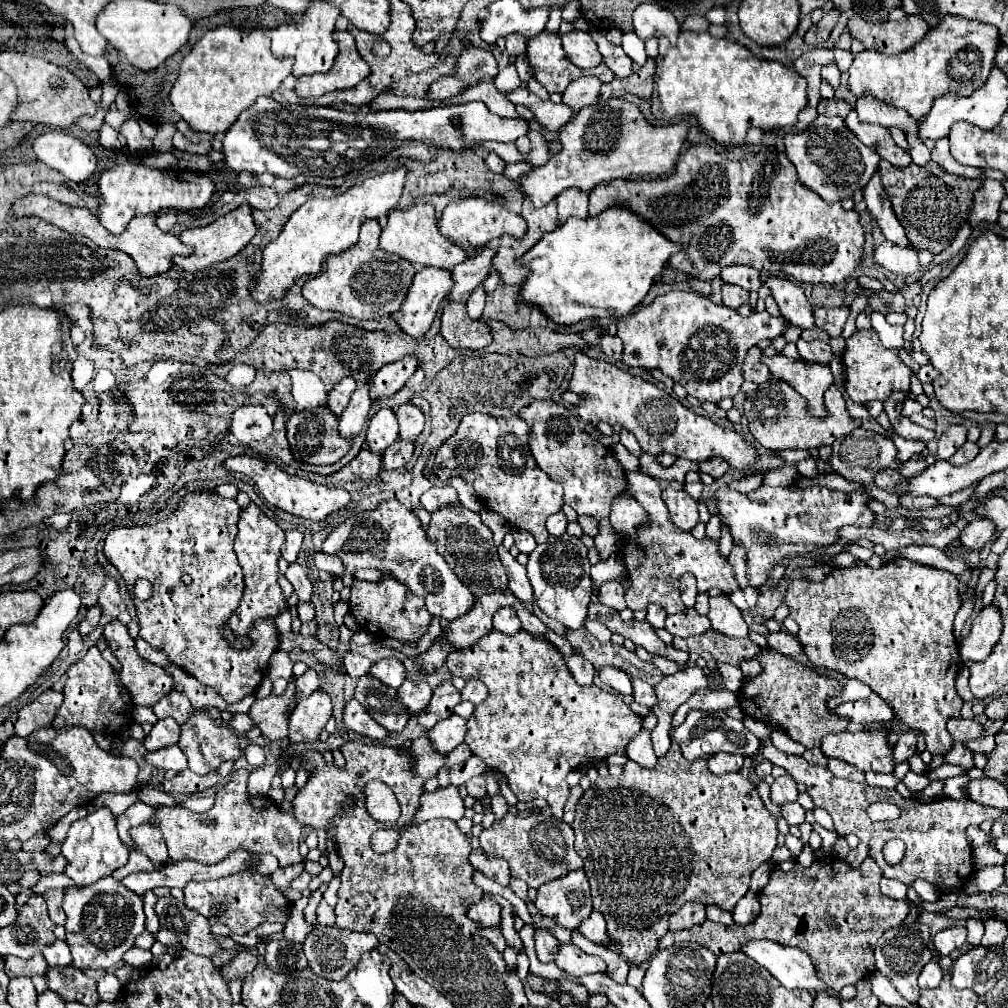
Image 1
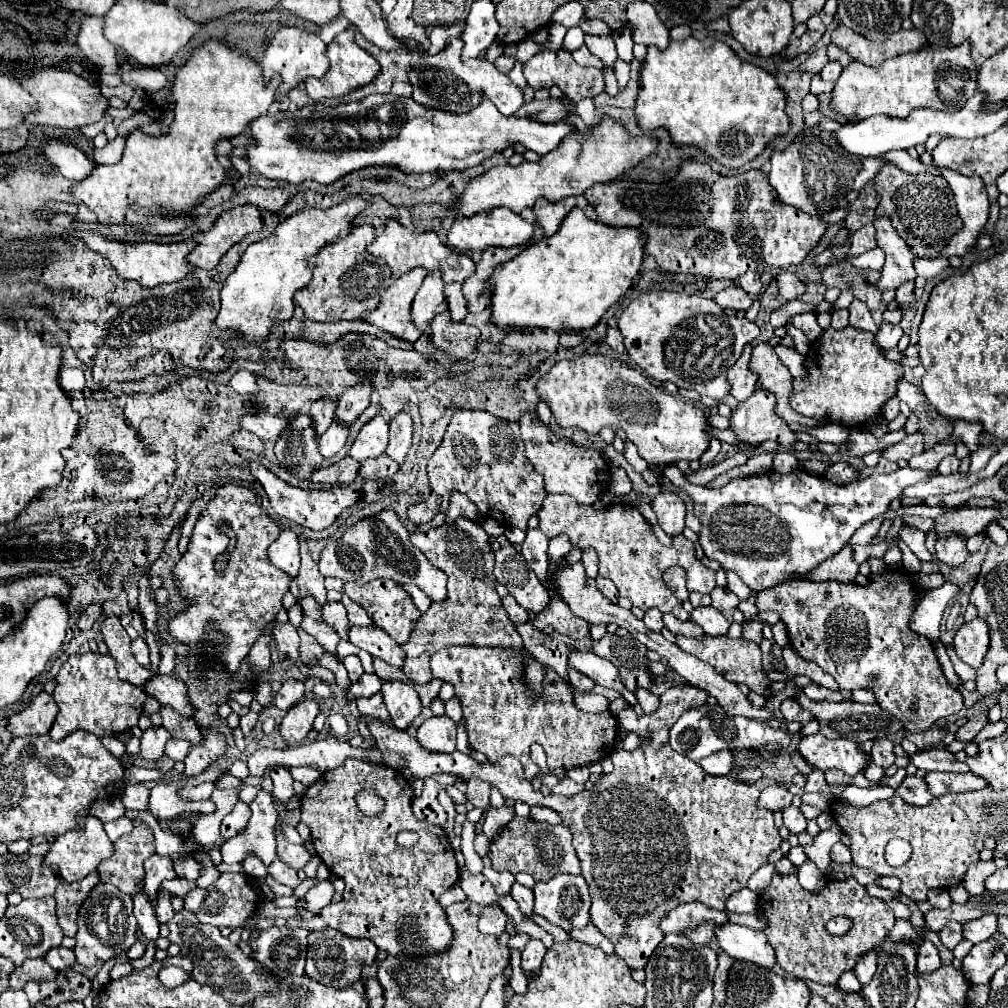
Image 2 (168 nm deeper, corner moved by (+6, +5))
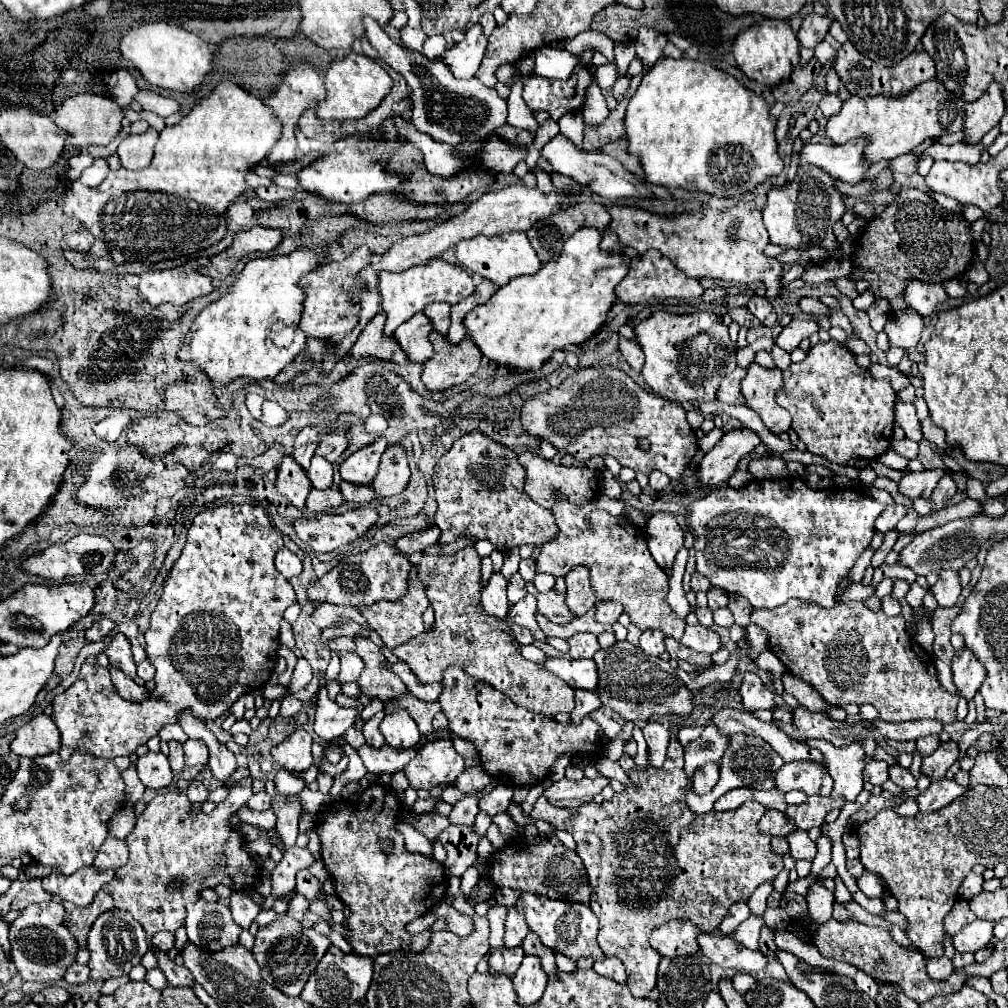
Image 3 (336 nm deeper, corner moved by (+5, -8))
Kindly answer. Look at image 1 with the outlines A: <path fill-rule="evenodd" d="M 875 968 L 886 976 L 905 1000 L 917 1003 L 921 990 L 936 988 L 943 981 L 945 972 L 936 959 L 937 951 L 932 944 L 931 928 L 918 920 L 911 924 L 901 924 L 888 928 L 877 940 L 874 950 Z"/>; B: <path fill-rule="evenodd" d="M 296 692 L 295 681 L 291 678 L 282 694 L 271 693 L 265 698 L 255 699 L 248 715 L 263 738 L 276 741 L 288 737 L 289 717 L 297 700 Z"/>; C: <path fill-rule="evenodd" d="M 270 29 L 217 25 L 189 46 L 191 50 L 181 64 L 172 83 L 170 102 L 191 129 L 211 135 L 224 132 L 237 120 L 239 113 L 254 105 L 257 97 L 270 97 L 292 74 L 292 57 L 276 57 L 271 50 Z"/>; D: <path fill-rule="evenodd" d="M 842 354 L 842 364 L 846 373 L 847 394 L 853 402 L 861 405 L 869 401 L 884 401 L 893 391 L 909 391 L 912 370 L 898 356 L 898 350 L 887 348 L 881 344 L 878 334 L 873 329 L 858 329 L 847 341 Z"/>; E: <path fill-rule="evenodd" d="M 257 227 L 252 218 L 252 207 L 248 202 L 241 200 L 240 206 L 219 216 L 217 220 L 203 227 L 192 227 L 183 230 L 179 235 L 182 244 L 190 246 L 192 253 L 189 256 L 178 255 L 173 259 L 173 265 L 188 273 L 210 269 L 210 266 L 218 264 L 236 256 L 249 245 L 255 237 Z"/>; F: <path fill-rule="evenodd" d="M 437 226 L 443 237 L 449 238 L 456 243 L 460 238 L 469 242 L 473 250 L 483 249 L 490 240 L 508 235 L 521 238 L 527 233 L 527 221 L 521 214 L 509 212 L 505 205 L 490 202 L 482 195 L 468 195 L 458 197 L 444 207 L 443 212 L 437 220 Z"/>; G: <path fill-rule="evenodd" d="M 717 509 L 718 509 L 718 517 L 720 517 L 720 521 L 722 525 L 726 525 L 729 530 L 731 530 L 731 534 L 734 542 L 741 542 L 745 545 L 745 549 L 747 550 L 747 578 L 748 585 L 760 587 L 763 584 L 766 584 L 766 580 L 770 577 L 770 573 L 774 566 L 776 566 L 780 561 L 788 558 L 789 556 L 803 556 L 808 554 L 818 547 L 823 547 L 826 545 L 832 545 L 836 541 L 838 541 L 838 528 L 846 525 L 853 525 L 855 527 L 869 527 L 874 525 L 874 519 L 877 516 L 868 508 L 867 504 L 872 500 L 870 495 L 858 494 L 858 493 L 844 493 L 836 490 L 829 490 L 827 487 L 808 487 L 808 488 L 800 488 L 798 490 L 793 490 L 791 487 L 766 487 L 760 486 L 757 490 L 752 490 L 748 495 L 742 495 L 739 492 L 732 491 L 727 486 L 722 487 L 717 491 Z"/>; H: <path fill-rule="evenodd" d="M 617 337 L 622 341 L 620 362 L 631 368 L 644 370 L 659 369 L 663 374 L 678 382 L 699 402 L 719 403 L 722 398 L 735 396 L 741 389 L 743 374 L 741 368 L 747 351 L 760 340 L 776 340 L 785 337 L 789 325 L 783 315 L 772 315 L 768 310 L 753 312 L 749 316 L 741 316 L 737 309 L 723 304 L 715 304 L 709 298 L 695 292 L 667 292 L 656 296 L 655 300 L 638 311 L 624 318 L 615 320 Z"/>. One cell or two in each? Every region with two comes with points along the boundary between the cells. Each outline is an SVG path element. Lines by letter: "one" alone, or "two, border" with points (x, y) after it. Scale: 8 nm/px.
A: two, border (931, 942), (929, 951), (932, 955), (917, 976), (917, 984), (920, 990)
B: one
C: one
D: one
E: one
F: one
G: one
H: one

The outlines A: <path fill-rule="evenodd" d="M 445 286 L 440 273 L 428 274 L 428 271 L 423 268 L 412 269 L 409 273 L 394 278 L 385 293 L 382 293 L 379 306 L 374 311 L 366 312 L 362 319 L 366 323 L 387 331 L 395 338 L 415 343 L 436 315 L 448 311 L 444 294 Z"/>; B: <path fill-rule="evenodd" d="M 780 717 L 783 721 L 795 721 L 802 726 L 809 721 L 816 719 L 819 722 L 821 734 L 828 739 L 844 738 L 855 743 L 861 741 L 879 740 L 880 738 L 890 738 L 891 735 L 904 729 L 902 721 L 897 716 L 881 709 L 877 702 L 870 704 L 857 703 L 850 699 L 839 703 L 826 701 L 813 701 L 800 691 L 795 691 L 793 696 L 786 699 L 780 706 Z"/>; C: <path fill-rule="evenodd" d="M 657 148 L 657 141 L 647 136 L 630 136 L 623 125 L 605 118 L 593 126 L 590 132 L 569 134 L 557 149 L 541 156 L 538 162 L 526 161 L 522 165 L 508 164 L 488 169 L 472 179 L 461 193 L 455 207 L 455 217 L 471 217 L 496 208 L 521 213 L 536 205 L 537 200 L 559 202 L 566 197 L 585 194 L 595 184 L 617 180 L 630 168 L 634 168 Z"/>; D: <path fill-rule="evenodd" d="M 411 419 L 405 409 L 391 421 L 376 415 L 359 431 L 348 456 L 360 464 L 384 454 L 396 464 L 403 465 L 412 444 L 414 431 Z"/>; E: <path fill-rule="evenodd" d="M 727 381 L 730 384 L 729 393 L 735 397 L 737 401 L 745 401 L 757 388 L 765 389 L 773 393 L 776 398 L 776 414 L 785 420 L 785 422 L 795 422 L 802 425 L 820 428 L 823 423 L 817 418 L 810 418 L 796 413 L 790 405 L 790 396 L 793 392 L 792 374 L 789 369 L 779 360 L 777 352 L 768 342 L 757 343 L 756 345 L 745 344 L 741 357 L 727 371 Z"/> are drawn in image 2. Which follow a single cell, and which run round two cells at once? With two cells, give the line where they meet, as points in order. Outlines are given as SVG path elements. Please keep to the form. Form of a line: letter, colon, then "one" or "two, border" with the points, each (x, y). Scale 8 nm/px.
A: two, border (427, 273), (410, 303), (410, 320), (421, 333)
B: two, border (791, 698), (802, 708), (808, 710), (814, 718)
C: one
D: two, border (389, 421), (387, 438), (384, 454)
E: two, border (753, 345), (751, 347), (749, 368), (756, 376), (758, 387)

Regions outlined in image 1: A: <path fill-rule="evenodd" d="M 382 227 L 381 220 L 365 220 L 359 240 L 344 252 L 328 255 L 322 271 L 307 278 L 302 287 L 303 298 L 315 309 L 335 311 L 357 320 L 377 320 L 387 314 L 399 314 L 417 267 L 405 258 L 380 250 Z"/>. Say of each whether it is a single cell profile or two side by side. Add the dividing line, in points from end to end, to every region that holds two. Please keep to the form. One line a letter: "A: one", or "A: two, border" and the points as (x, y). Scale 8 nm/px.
A: one

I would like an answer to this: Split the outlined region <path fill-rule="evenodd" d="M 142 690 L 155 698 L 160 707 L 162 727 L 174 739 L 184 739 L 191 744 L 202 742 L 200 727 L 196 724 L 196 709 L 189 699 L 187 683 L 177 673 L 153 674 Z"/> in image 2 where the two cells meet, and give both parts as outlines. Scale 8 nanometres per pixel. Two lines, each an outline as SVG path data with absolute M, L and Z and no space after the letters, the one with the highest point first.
M177 673L153 674L152 679L142 685L142 690L147 696L155 698L158 704L169 706L188 718L195 718L196 709L189 699L187 683Z
M169 706L160 707L162 727L167 729L174 739L184 739L191 744L202 742L202 733L200 727L196 724L194 718L188 718L184 714L179 714L175 709Z

